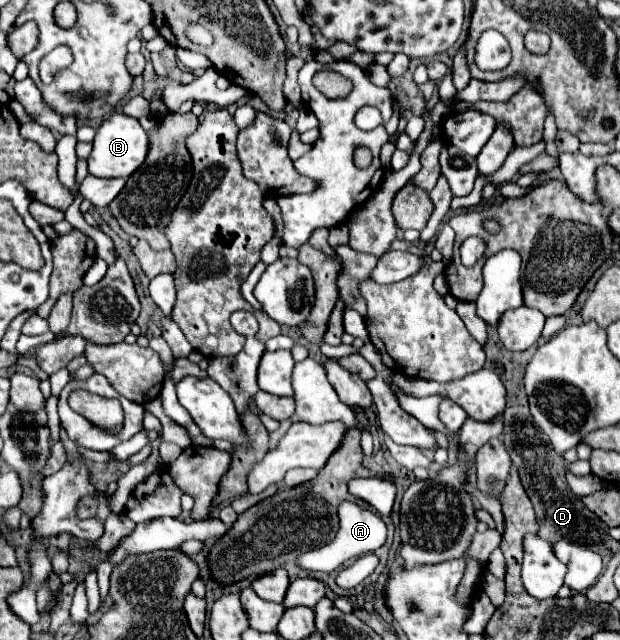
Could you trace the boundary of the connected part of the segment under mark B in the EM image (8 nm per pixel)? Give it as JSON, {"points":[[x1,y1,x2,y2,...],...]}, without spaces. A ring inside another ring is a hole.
{"points":[[112,113,108,119,102,121,100,129,94,137,94,149,88,159,88,171,94,177,114,179,114,177,130,177,146,159,150,141,138,119,128,117,124,113]]}

